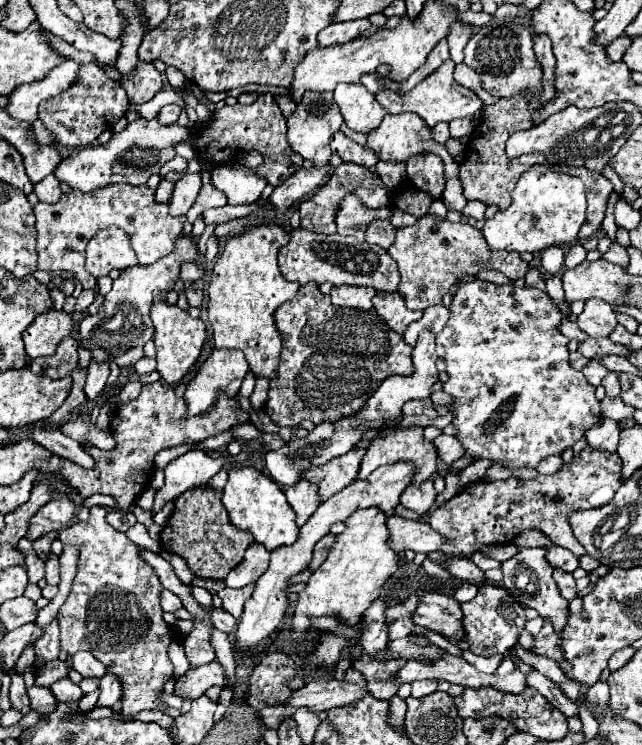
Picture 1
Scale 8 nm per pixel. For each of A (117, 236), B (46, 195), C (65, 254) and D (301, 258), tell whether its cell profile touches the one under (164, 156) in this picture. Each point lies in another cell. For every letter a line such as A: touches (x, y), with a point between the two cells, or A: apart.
A: apart
B: touches (56, 178)
C: touches (108, 185)
D: apart

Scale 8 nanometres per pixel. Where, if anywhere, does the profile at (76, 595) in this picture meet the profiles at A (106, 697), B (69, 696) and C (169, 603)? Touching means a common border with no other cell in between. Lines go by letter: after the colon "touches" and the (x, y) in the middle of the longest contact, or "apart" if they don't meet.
A: touches (119, 682)
B: apart
C: touches (159, 601)

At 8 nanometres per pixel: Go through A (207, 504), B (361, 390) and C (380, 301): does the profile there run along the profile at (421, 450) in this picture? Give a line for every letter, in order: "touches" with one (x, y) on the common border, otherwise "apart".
A: apart
B: apart
C: apart

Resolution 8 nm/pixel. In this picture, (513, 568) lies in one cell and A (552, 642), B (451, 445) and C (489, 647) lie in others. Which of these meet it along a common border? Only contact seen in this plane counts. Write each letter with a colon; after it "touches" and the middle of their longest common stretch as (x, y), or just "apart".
A: touches (552, 626)
B: apart
C: touches (513, 596)

